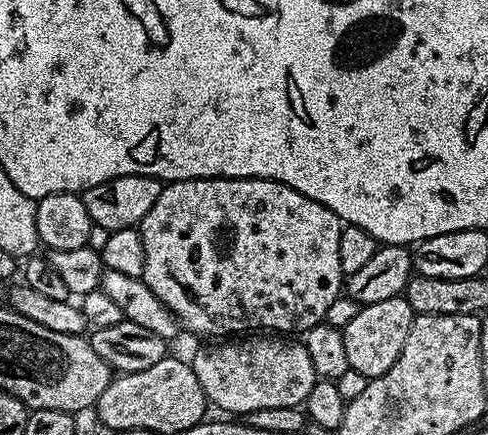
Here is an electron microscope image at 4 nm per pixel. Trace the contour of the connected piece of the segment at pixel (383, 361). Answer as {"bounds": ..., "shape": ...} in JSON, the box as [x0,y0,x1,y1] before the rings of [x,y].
{"bounds":[342,296,415,380],"shape":[[[403,296],[381,300],[381,304],[360,306],[357,316],[353,316],[353,320],[342,327],[345,356],[349,356],[351,369],[361,372],[361,376],[368,380],[389,372],[389,368],[397,364],[401,348],[405,348],[405,339],[409,337],[409,328],[413,328],[415,315]]]}

